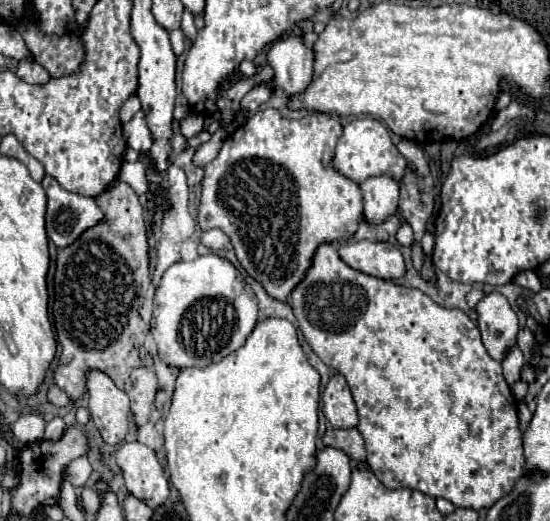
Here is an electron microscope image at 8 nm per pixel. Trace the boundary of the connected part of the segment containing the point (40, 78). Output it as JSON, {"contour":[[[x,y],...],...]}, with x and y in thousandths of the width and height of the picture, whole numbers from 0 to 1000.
{"contour":[[[53,111],[42,115],[42,119],[35,119],[31,146],[38,154],[45,154],[49,161],[85,161],[85,154],[89,154],[85,138],[67,119],[56,119]]]}

